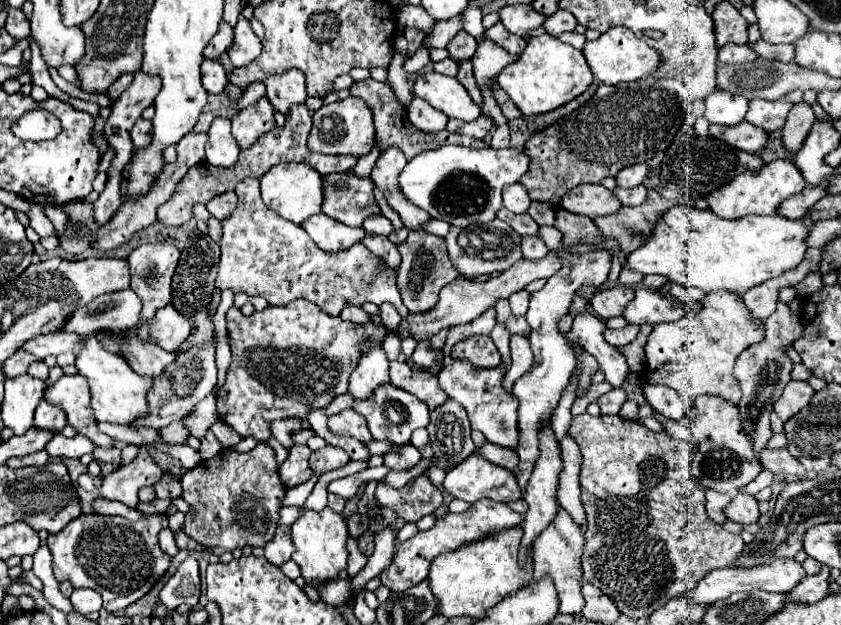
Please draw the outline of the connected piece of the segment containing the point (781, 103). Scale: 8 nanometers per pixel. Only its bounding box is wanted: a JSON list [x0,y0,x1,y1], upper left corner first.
[745,90,803,132]

